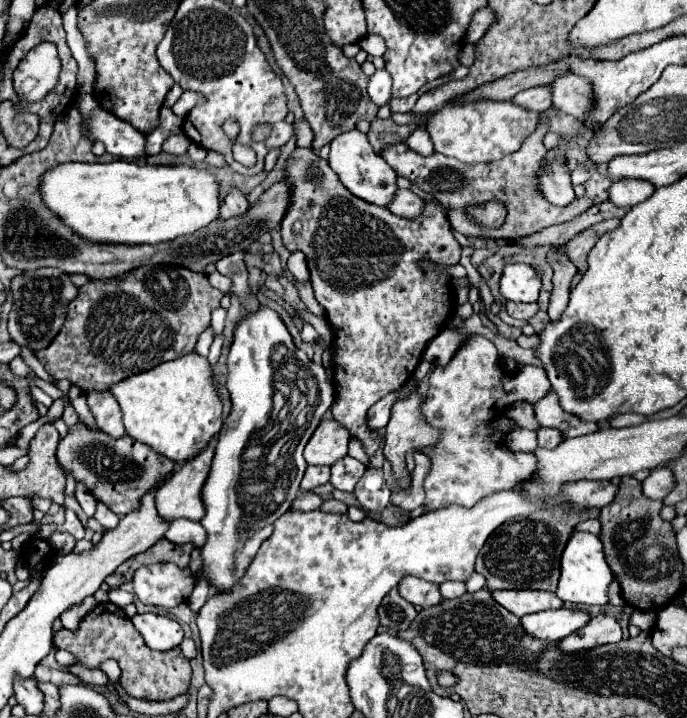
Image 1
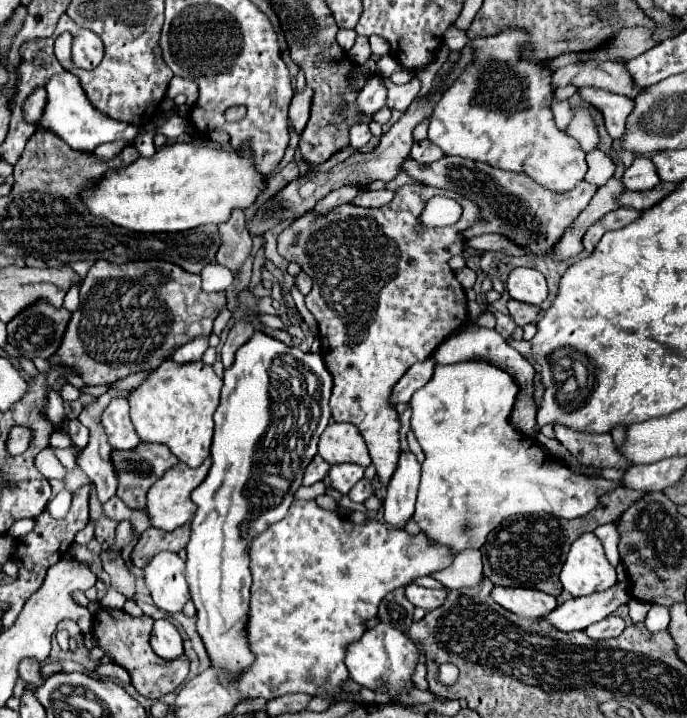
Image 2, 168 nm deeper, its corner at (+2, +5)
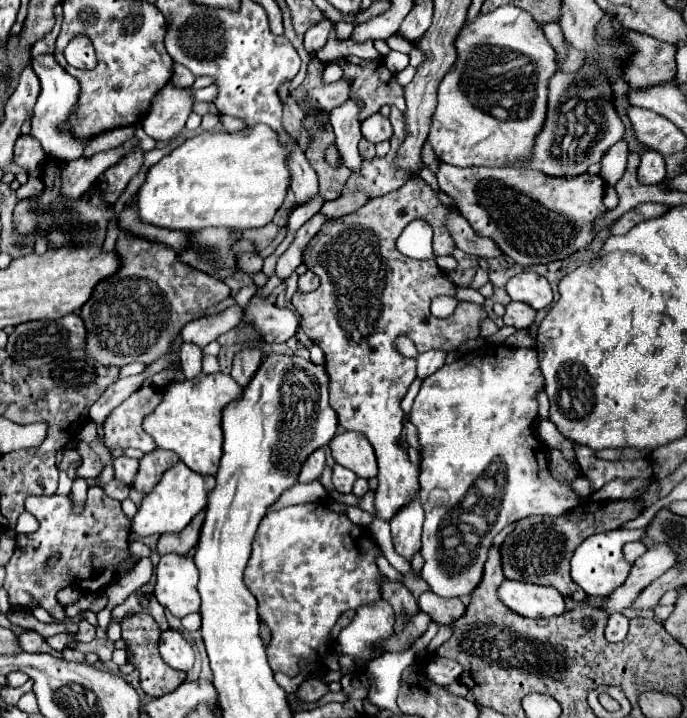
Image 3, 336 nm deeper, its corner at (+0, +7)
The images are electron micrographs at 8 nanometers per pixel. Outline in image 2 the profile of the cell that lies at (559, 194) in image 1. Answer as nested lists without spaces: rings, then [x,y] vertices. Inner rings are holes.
[[[506,29],[496,37],[474,41],[474,61],[464,69],[458,81],[446,89],[440,103],[434,107],[430,117],[428,139],[438,145],[444,155],[460,155],[466,159],[490,163],[508,171],[524,171],[534,181],[544,185],[554,193],[566,193],[578,181],[584,179],[586,161],[584,151],[574,143],[570,135],[564,135],[556,129],[554,117],[550,111],[552,91],[550,91],[550,73],[542,71],[542,67],[534,61],[526,61],[520,55],[520,49],[528,43],[526,35],[518,29]]]

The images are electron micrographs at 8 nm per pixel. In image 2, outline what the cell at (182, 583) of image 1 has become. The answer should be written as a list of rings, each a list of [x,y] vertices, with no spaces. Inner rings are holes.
[[[162,551],[148,561],[144,571],[144,583],[154,599],[154,605],[176,613],[182,611],[184,603],[190,599],[190,589],[184,575],[186,563],[178,553]]]

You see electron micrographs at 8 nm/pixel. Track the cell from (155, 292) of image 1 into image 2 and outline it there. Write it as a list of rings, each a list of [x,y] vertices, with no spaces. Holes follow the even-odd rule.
[[[98,261],[90,267],[88,275],[80,283],[80,307],[72,313],[62,343],[48,361],[52,365],[66,365],[78,369],[86,385],[108,385],[132,373],[150,371],[158,367],[164,359],[170,359],[170,355],[174,355],[176,349],[182,347],[182,343],[188,343],[198,335],[208,337],[212,331],[214,317],[224,305],[226,293],[206,293],[202,289],[200,275],[188,273],[174,263],[154,265],[152,261],[140,261],[114,265]]]

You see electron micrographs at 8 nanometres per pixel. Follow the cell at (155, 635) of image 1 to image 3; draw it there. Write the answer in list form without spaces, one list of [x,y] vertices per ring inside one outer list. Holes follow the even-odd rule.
[[[172,629],[160,635],[160,655],[172,669],[178,671],[190,671],[194,665],[194,651],[190,643]]]

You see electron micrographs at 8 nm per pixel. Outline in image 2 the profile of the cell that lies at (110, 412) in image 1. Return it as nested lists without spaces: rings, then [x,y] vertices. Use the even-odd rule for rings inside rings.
[[[116,397],[110,401],[102,415],[102,423],[108,435],[108,441],[114,449],[134,449],[140,439],[132,427],[130,415],[128,415],[128,403],[124,397]]]

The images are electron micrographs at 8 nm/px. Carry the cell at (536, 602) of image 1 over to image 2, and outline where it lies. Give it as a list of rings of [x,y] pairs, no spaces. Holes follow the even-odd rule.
[[[494,587],[492,599],[502,605],[504,609],[520,615],[538,619],[546,615],[546,611],[552,611],[558,603],[556,597],[542,593],[538,589],[512,589],[512,587]]]

